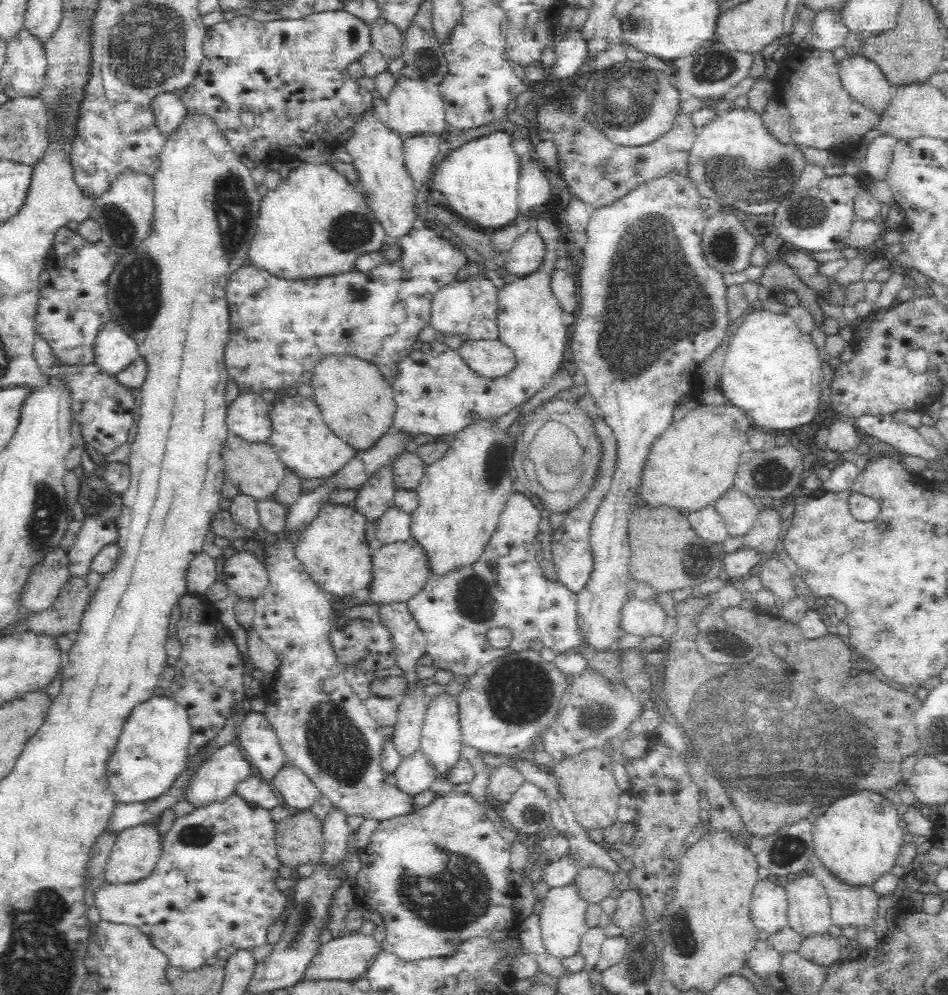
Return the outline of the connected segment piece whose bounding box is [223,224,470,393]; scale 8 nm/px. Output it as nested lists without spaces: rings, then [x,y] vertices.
[[[432,224],[418,225],[412,229],[408,234],[401,236],[395,240],[398,246],[398,260],[390,262],[385,260],[384,264],[376,266],[376,268],[370,268],[364,272],[363,270],[356,270],[352,268],[348,272],[341,272],[340,274],[332,276],[308,276],[308,278],[298,278],[296,280],[288,280],[284,277],[274,276],[267,270],[258,268],[252,264],[245,264],[242,268],[239,268],[236,272],[231,274],[230,280],[227,284],[227,299],[230,311],[230,338],[226,352],[224,355],[225,365],[227,373],[229,374],[229,380],[237,384],[239,392],[252,391],[261,393],[262,390],[275,390],[276,388],[286,388],[286,386],[295,387],[298,383],[311,384],[310,376],[312,376],[313,365],[316,364],[316,360],[324,354],[336,353],[336,354],[349,354],[350,356],[360,357],[362,360],[367,360],[372,364],[375,364],[380,372],[385,376],[385,379],[391,383],[396,378],[396,368],[398,361],[404,356],[408,356],[408,353],[413,352],[413,345],[417,342],[418,333],[431,322],[431,302],[433,296],[442,288],[446,287],[455,280],[456,275],[462,268],[468,266],[470,259],[466,258],[462,254],[462,250],[457,248],[454,243],[450,245],[450,241],[446,241],[444,236],[439,233],[438,228]]]

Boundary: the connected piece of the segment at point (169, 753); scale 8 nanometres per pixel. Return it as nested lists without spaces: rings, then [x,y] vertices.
[[[168,693],[136,704],[118,736],[108,764],[108,780],[118,803],[146,802],[166,794],[189,764],[191,736],[187,710]]]

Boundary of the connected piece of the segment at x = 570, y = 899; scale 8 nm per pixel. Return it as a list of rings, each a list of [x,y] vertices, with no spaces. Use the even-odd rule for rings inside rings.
[[[576,885],[549,888],[543,899],[544,906],[539,914],[541,939],[551,956],[564,959],[579,952],[582,935],[588,930],[585,921],[588,903],[579,895]]]

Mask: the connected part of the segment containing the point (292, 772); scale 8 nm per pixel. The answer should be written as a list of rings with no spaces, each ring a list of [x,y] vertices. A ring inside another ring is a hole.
[[[290,764],[282,766],[269,783],[287,808],[304,811],[322,796],[308,776]]]

